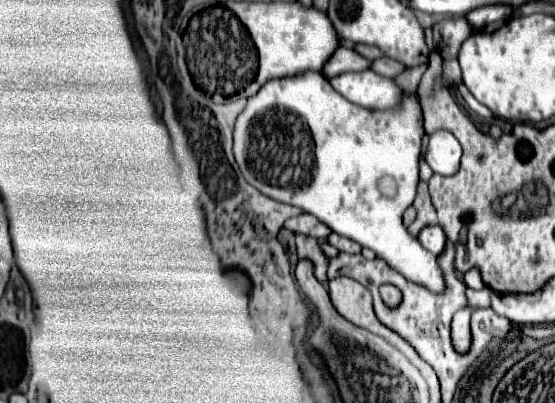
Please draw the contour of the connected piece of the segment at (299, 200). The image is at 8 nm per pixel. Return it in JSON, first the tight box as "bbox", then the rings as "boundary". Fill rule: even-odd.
{"bbox":[233,72,447,294],"boundary":[[[305,72],[303,76],[269,80],[255,96],[249,98],[247,108],[239,114],[235,124],[233,152],[245,180],[259,192],[317,216],[321,222],[329,224],[333,232],[373,250],[407,280],[441,294],[447,286],[437,258],[427,252],[403,226],[403,212],[413,204],[419,182],[419,152],[423,134],[423,110],[417,94],[407,94],[395,112],[371,112],[345,100],[331,88],[323,74]],[[385,176],[395,176],[395,190],[391,190],[391,196],[385,196],[385,192],[379,190],[379,178]]]}

